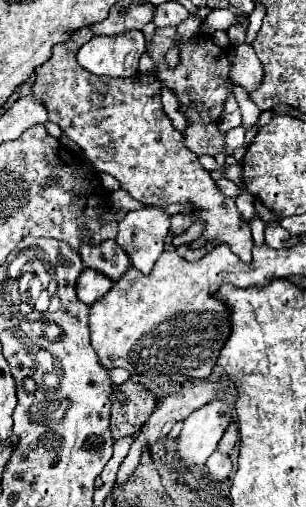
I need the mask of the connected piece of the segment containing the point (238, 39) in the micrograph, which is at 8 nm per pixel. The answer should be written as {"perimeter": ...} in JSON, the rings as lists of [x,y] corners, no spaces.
{"perimeter":[[[236,22],[236,24],[232,24],[232,26],[230,26],[226,32],[228,32],[228,36],[230,36],[232,46],[244,44],[244,36],[246,36],[246,26],[244,26],[244,24]]]}

